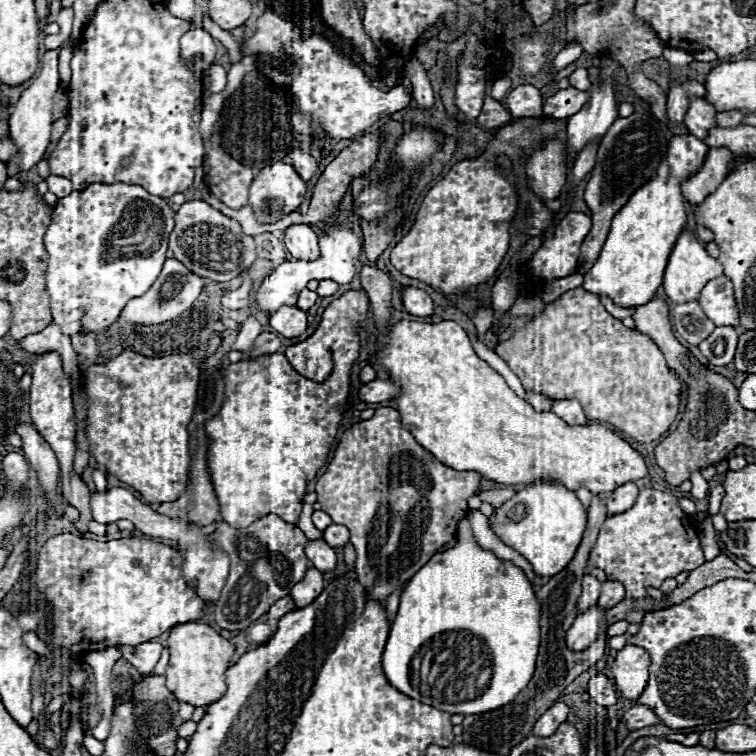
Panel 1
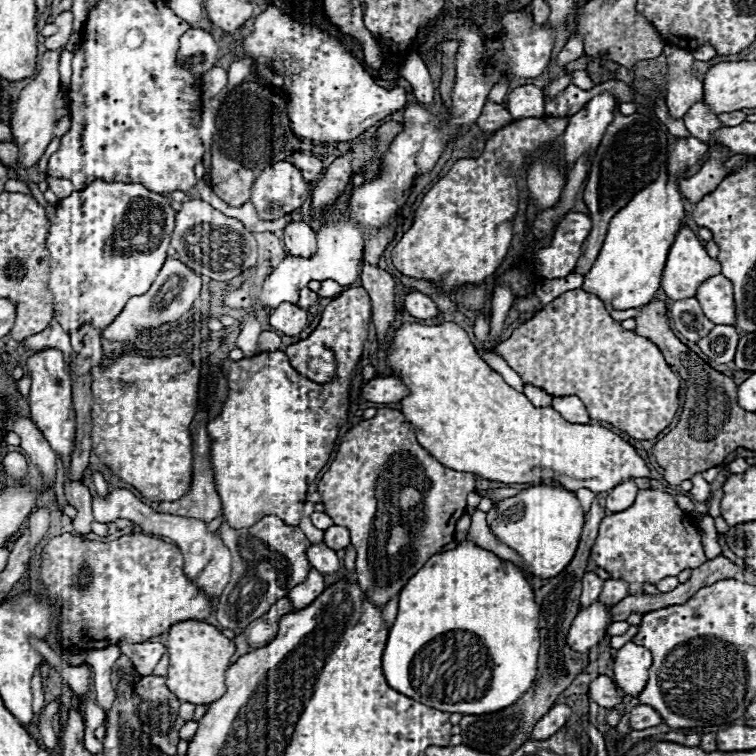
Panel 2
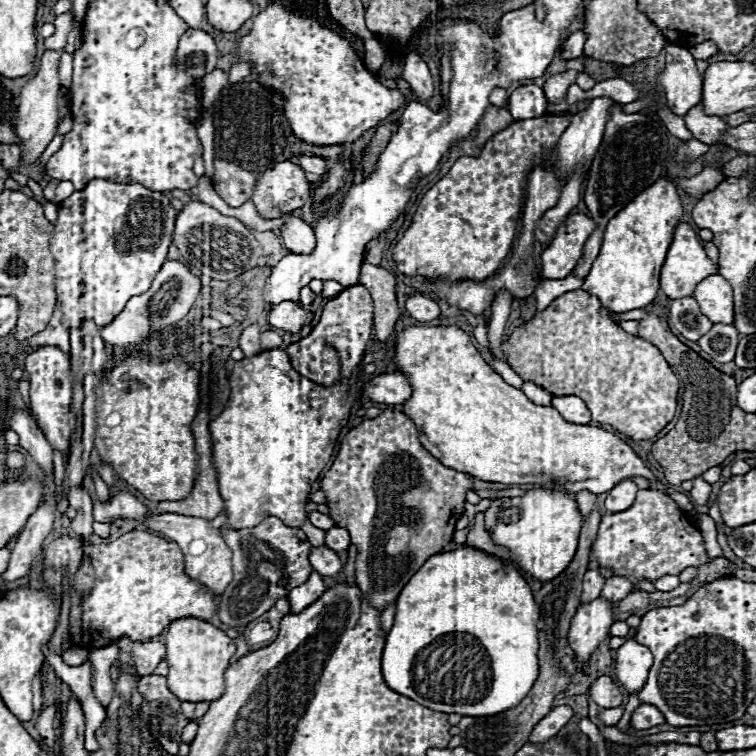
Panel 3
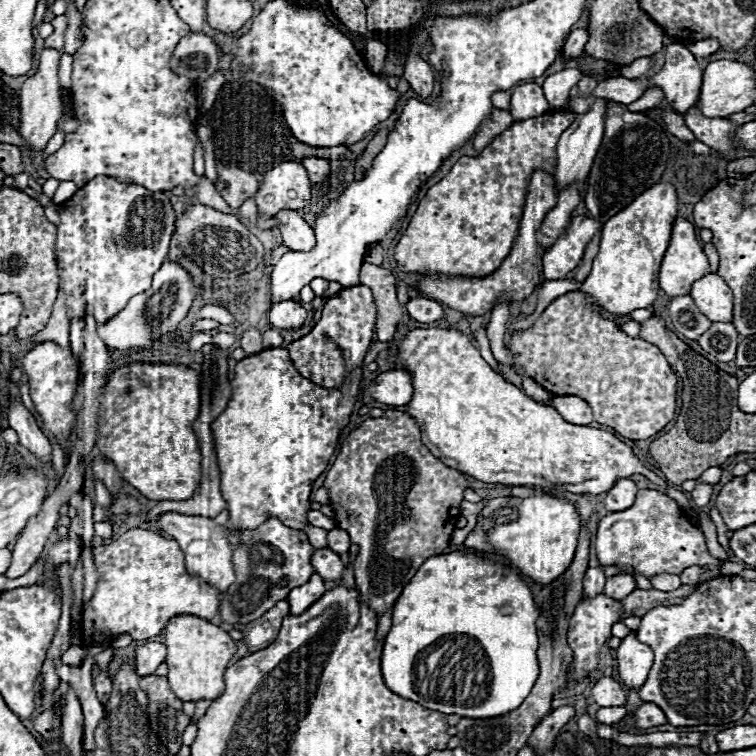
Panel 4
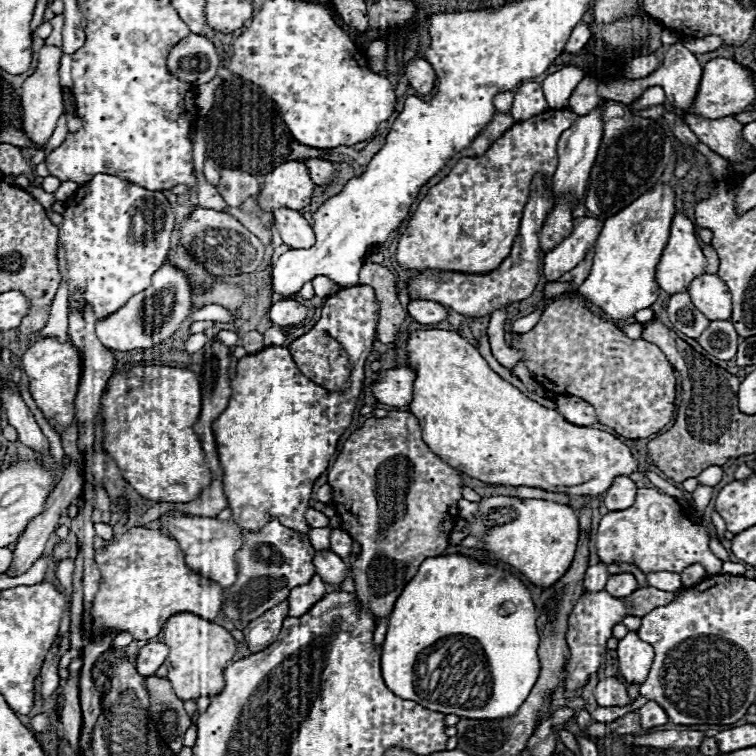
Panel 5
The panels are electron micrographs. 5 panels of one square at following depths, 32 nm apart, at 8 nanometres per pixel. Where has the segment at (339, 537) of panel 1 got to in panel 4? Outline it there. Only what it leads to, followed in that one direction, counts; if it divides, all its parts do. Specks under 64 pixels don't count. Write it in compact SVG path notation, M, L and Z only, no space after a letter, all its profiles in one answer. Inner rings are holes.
M332 528L328 532L328 548L334 550L336 554L348 552L348 548L350 548L350 536L348 536L348 532L342 530L342 528Z

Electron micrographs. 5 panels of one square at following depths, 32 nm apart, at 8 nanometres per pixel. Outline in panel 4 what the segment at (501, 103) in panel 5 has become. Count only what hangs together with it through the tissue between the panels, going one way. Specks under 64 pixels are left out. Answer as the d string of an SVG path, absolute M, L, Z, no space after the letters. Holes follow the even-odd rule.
M496 90L496 94L492 94L492 104L494 108L500 108L500 110L506 110L510 106L510 92L508 90Z

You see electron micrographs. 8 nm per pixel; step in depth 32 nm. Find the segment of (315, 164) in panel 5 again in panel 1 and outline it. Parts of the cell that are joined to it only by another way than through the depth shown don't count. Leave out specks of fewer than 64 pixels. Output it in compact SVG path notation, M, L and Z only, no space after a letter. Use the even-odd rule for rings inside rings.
M290 148L286 156L290 158L290 164L296 168L296 172L298 172L304 180L310 180L310 178L316 174L318 162L316 162L310 154L302 152L300 148Z

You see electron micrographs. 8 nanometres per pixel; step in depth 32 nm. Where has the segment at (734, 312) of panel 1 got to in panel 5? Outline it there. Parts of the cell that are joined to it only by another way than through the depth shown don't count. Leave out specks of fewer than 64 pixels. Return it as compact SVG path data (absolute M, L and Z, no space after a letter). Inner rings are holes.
M702 274L700 278L696 278L690 284L688 294L692 296L694 306L708 320L730 320L732 294L716 274Z

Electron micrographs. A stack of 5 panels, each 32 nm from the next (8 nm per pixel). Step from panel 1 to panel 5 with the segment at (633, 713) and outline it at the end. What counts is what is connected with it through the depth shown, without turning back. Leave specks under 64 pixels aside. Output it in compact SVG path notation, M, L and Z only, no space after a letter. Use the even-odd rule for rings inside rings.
M646 702L640 710L640 726L642 728L654 728L654 726L662 726L668 722L666 712L656 704L656 702Z

